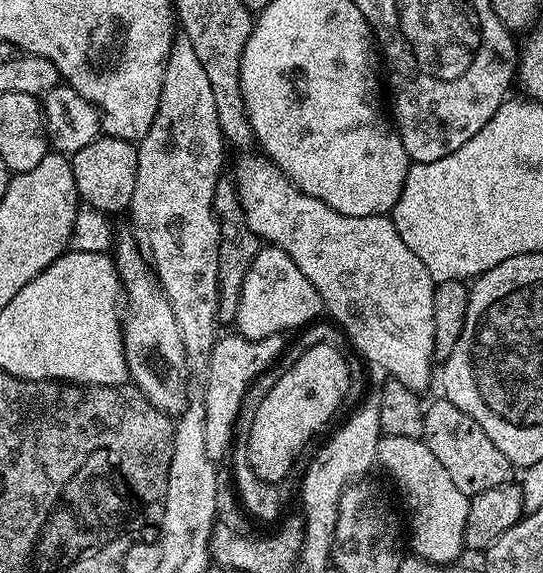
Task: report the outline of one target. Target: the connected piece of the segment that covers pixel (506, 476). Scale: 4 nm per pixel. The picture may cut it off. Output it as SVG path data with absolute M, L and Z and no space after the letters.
M437 397L431 404L427 404L424 412L424 444L438 457L438 461L446 469L446 473L454 481L457 489L462 489L466 496L486 493L486 489L494 489L498 485L506 485L513 482L514 468L512 462L486 437L486 429L474 421L458 405L454 405L449 399Z

